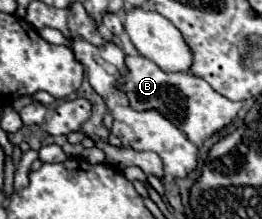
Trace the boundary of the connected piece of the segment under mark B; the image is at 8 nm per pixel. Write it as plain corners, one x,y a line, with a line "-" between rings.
126,55
124,65
126,73
120,77
116,87
126,93
130,107
134,111
154,109
162,113
196,145
200,145
204,139
232,123
242,107
242,103
230,101
224,95
216,93
204,79
194,77
190,73
168,73
142,55

